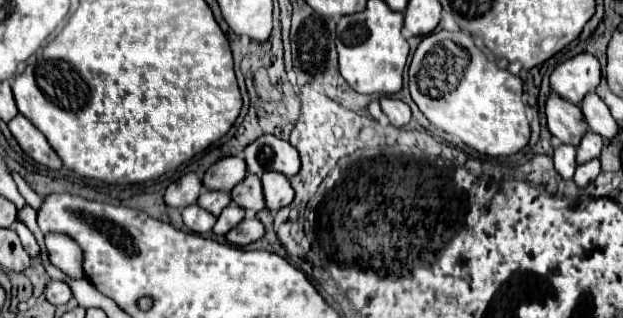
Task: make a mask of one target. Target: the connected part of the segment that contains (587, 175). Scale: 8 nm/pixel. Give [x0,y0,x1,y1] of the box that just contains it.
[573,159,601,187]

